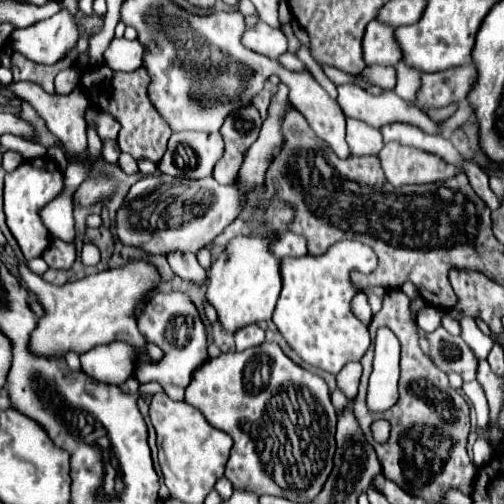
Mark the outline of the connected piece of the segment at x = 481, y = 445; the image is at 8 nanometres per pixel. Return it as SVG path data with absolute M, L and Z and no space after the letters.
M479 438L473 446L473 461L477 467L480 467L488 463L494 453L494 448L483 438Z

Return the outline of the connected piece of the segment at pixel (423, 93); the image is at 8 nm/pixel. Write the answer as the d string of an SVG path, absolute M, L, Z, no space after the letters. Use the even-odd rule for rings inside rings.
M473 63L463 67L453 67L437 73L421 71L421 87L413 105L421 111L441 109L447 105L457 105L467 97L477 81L477 69Z

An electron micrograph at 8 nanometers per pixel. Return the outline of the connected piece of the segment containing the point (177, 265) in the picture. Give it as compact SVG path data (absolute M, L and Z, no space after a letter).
M185 251L167 253L167 261L169 261L171 269L173 269L179 277L183 277L183 279L187 279L187 281L191 281L191 283L201 285L201 283L207 279L207 271L199 265L195 253L185 253Z

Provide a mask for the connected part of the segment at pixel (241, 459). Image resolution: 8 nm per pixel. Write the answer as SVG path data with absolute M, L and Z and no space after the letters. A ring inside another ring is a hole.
M263 341L263 345L253 349L221 353L209 359L195 371L185 391L185 403L197 407L213 427L233 437L225 477L235 489L287 497L293 503L313 501L317 493L321 493L333 467L337 415L329 399L327 383L319 375L293 363L277 343ZM311 411L317 411L317 419L311 419ZM301 461L305 461L307 467L293 467L293 463L301 465Z

